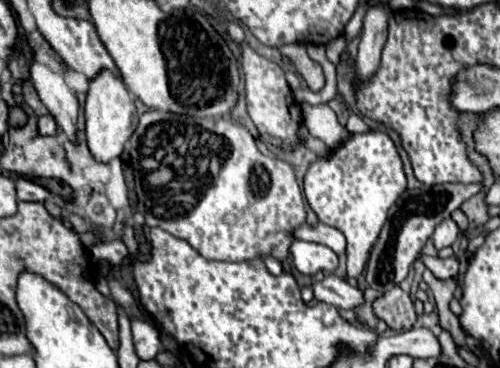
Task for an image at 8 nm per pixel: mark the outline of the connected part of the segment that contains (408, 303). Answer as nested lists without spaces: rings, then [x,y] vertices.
[[[398,285],[384,291],[382,297],[374,299],[372,309],[374,309],[374,315],[382,319],[392,331],[412,329],[416,323],[412,297],[406,291],[402,291]]]

